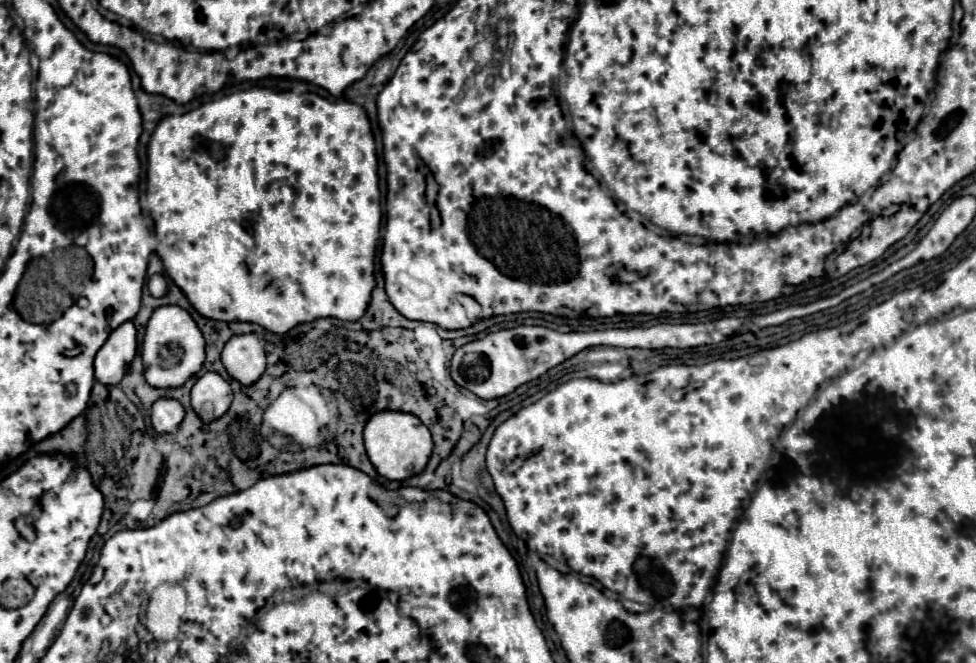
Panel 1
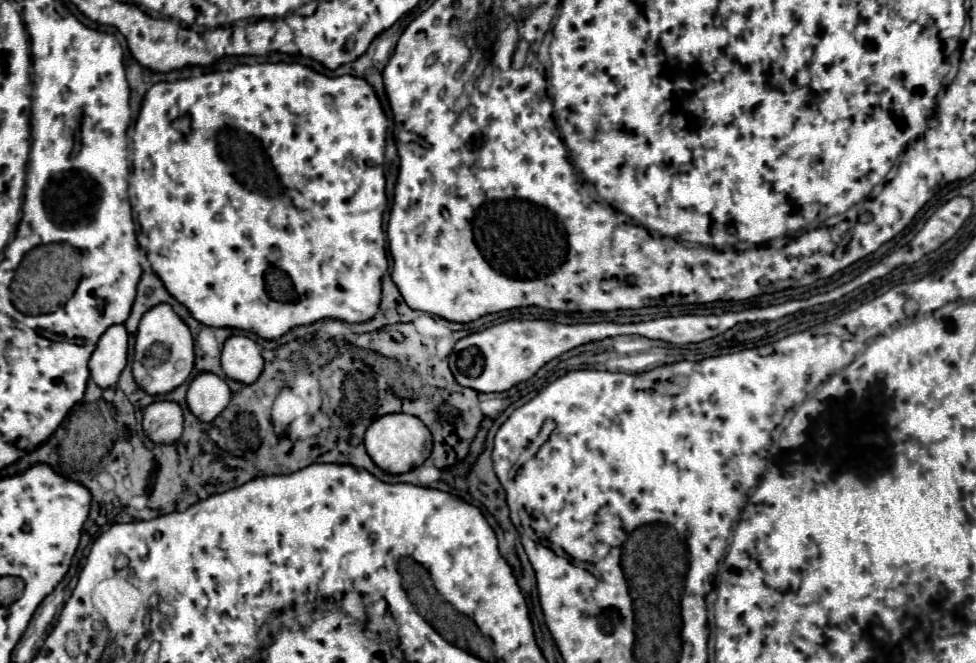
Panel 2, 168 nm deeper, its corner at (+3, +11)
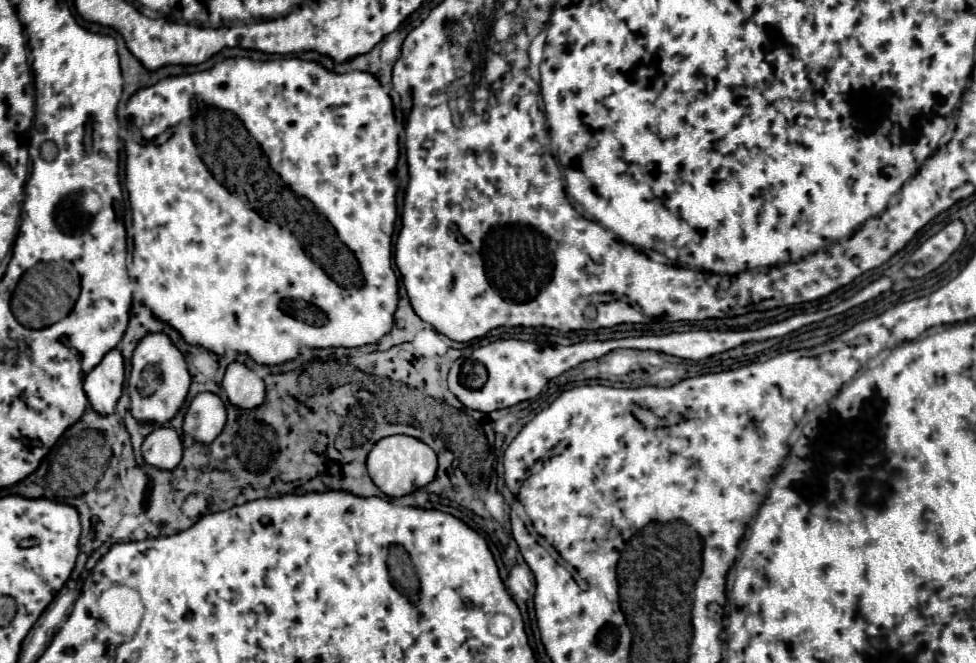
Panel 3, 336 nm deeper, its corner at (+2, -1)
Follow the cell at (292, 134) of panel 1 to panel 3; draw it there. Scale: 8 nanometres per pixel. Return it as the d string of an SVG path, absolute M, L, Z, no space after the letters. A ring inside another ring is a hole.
M225 58L203 72L169 76L153 86L137 90L129 98L125 156L125 188L129 192L133 214L133 266L129 268L129 274L135 276L139 284L143 304L151 308L153 316L165 320L171 328L177 328L187 344L201 346L215 354L223 354L231 348L239 354L247 354L257 364L275 366L295 360L303 346L357 348L375 344L385 336L385 332L389 332L389 328L393 328L393 312L399 304L399 286L391 260L391 238L397 220L395 166L399 160L399 126L391 96L373 74L359 70L337 74L317 62L301 58ZM325 220L335 228L339 240L329 234L333 228L321 224ZM343 250L351 250L359 266L343 266Z

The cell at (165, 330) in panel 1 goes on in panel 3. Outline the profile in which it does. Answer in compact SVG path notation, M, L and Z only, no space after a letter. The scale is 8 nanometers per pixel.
M147 334L135 348L131 358L131 376L129 376L129 396L131 396L131 414L137 422L169 422L185 402L191 376L187 372L183 354L173 346L165 334Z

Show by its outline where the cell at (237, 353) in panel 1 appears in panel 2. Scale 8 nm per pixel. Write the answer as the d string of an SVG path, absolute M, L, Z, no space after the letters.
M230 336L222 348L222 368L228 378L252 384L264 368L258 344L248 336Z

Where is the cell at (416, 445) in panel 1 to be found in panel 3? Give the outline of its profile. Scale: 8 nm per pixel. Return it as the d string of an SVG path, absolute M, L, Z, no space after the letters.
M389 436L379 440L367 458L369 476L375 482L375 486L389 498L401 498L407 496L429 482L433 482L437 474L437 454L421 440L411 436Z

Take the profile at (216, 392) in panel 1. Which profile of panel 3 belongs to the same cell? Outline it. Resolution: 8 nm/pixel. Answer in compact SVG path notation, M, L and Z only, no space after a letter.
M201 392L189 404L183 420L183 432L193 436L199 444L211 444L225 426L225 406L219 396Z

